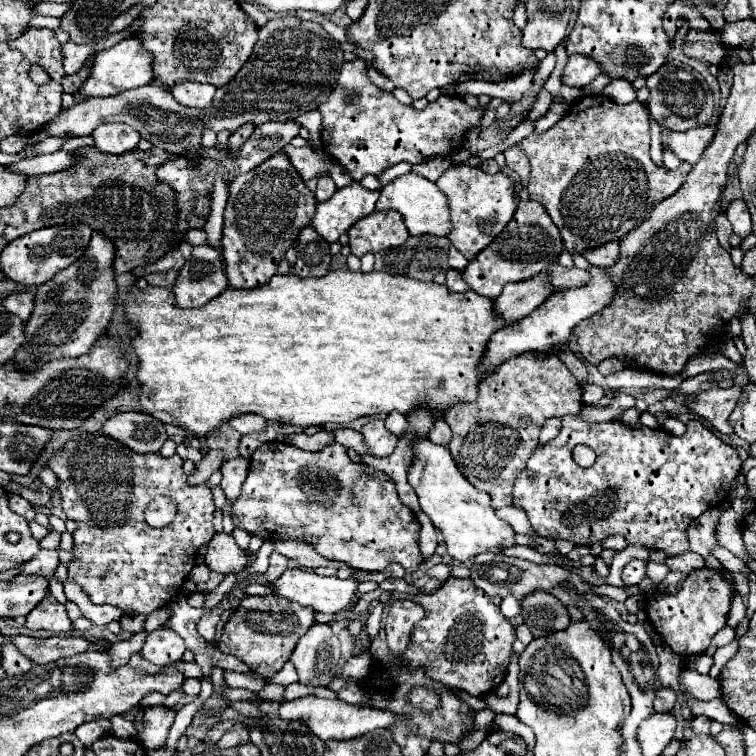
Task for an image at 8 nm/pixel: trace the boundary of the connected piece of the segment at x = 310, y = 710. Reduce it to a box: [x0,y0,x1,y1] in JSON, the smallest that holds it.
[280,696,402,740]

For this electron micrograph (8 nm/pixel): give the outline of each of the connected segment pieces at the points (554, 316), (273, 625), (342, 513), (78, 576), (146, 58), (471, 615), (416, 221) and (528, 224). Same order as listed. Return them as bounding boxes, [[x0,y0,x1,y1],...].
[[480,254,614,374],[218,596,316,678],[232,442,422,572],[48,432,216,614],[74,38,154,100],[370,578,514,696],[376,172,450,236],[462,202,562,300]]

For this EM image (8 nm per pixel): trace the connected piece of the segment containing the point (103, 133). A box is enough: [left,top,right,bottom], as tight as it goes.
[92,124,140,156]

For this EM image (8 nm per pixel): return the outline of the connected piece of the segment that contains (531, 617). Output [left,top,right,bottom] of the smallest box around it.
[522,592,570,638]

